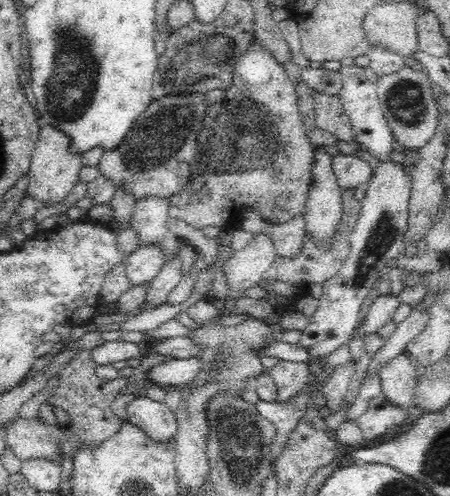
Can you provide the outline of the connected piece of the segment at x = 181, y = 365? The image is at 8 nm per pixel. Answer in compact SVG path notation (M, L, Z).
M176 358L161 362L157 366L151 366L146 371L146 377L150 384L156 384L163 388L181 386L192 381L201 370L202 360L195 358Z

